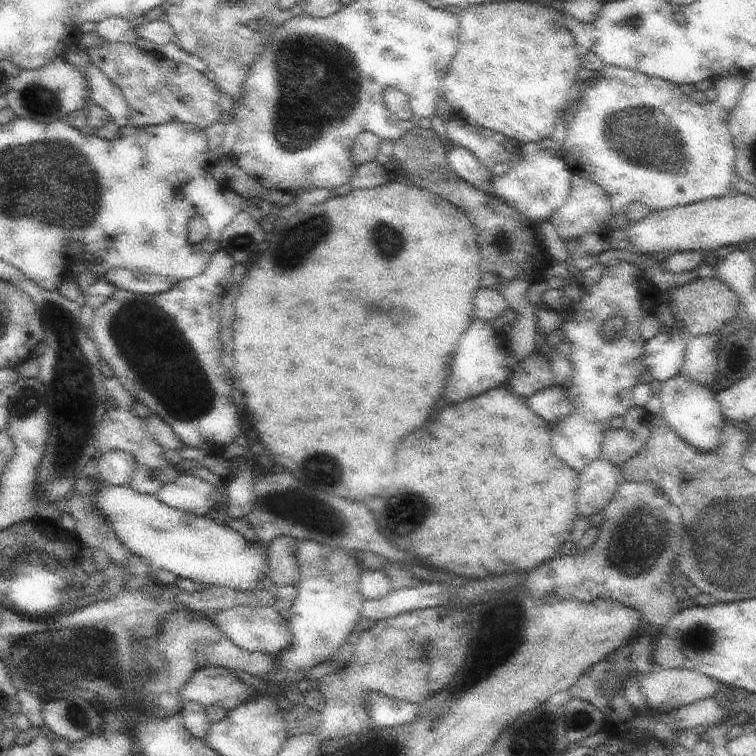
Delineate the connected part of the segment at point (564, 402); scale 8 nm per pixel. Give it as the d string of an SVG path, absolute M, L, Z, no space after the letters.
M550 385L526 400L530 410L547 423L566 418L570 413L573 413L571 400L564 386Z

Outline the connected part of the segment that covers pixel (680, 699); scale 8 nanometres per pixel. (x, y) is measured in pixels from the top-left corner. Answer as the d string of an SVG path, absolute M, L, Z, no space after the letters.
M654 669L646 674L635 674L640 682L641 691L652 709L675 709L700 699L715 699L721 689L720 681L704 673L690 669Z

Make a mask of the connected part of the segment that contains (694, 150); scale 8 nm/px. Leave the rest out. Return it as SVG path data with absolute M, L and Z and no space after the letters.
M606 65L601 70L601 77L595 80L593 85L587 88L586 92L582 95L582 104L580 104L578 111L574 113L574 120L567 124L567 136L562 144L562 157L567 162L568 168L570 168L573 175L579 174L582 178L599 184L607 192L607 195L611 198L614 232L623 233L631 225L632 221L628 218L627 209L636 201L649 206L651 211L659 211L668 210L678 205L686 206L692 203L734 194L733 182L737 176L734 163L736 162L737 154L728 124L728 117L732 108L739 101L742 89L746 84L745 78L746 74L724 75L714 84L718 93L716 100L712 102L706 100L705 103L699 105L692 102L690 97L680 90L680 85L669 80L646 76L637 70L625 69L614 65Z

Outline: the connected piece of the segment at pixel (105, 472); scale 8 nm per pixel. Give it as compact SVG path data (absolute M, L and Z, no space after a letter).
M113 450L104 451L97 457L99 477L111 485L130 485L137 471L136 459L132 453Z

